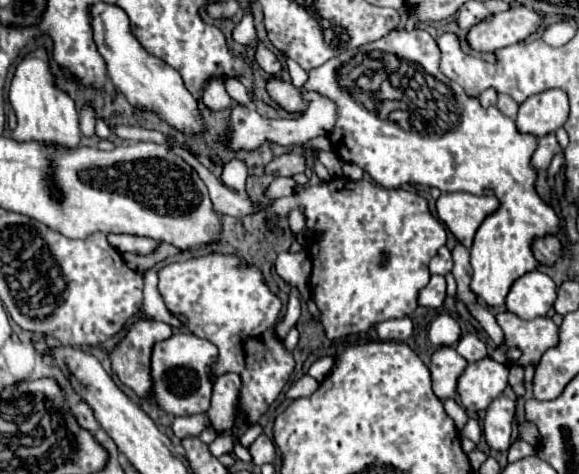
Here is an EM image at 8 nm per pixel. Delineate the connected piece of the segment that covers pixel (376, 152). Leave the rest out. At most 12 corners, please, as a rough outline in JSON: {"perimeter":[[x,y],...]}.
{"perimeter":[[422,29],[308,71],[378,185],[492,193],[470,289],[500,307],[560,233],[538,137]]}

